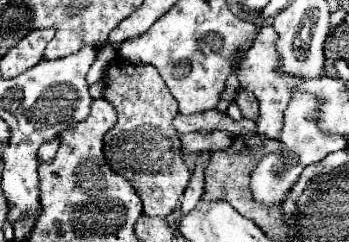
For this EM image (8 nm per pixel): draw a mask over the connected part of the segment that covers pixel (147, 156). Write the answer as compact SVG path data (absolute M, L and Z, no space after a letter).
M116 56L106 68L102 80L104 100L108 100L118 112L116 126L104 138L104 156L112 170L120 172L136 186L146 216L168 218L176 210L178 200L190 182L188 166L182 160L178 132L172 128L178 104L158 70L150 64L136 66Z

